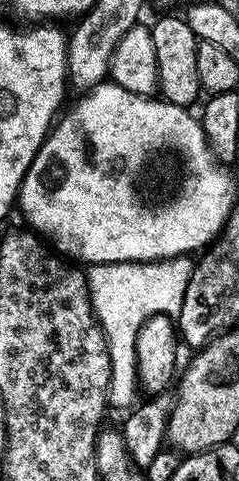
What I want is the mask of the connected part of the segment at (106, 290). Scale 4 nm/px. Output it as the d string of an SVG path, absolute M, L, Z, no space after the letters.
M188 256L161 258L158 262L101 262L87 267L88 295L96 321L104 330L110 352L108 400L113 407L137 405L136 337L147 318L155 314L179 315L186 284L190 284L193 259Z

